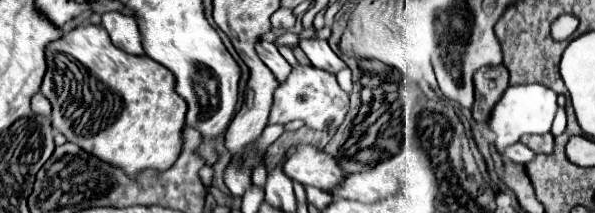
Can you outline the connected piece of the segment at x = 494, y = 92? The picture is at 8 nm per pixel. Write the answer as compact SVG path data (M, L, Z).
M503 65L481 67L475 73L475 105L473 117L477 123L487 123L493 107L509 87L509 71Z

